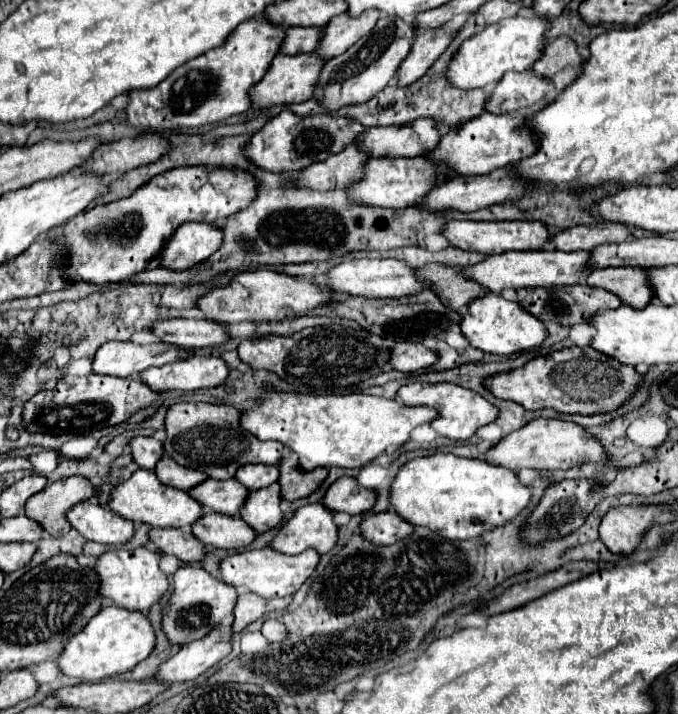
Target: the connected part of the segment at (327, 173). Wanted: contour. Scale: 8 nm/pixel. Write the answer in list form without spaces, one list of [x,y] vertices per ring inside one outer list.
[[[350,145],[344,151],[302,169],[292,183],[298,183],[300,187],[312,187],[314,191],[344,189],[362,175],[364,163],[366,155]]]

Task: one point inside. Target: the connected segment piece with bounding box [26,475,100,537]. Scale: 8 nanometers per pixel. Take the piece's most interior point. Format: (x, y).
(49, 507)

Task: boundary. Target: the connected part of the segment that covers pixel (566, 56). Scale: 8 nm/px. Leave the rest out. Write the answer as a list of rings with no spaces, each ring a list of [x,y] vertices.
[[[558,37],[556,41],[546,43],[540,59],[532,65],[532,71],[538,77],[552,79],[558,71],[566,67],[580,67],[582,59],[578,55],[578,47],[570,37]]]

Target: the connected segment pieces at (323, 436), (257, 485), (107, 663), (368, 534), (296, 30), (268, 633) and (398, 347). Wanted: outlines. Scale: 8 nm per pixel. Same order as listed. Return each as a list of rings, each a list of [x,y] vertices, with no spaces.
[[[268,391],[262,399],[260,407],[248,409],[242,413],[242,427],[256,435],[262,441],[274,439],[290,447],[300,457],[300,467],[312,471],[314,467],[350,467],[360,469],[362,465],[374,461],[378,455],[384,455],[386,447],[402,447],[412,429],[418,425],[430,423],[438,417],[438,413],[430,407],[406,407],[396,399],[384,399],[374,395],[300,395],[300,393],[276,393]]]
[[[244,465],[238,469],[236,479],[246,485],[250,491],[268,487],[278,483],[278,467],[276,465]]]
[[[108,605],[102,607],[100,613],[94,615],[88,621],[88,625],[66,643],[64,653],[58,659],[58,667],[68,677],[96,683],[106,677],[132,671],[154,649],[156,649],[156,631],[146,613]]]
[[[386,511],[386,513],[374,513],[366,517],[360,525],[360,533],[364,539],[376,545],[392,545],[398,539],[410,535],[416,527],[412,523],[406,523],[406,519],[400,519],[398,513]]]
[[[290,27],[286,29],[286,43],[282,43],[282,55],[298,55],[298,53],[312,53],[322,29],[314,27]]]
[[[268,619],[268,621],[264,621],[264,625],[262,625],[262,635],[264,635],[268,641],[278,643],[278,641],[284,641],[284,639],[288,637],[288,629],[286,629],[284,623],[280,623],[280,621],[276,621],[276,619]]]
[[[402,341],[396,343],[392,349],[392,367],[404,373],[432,367],[436,361],[438,361],[438,353],[422,343]]]

